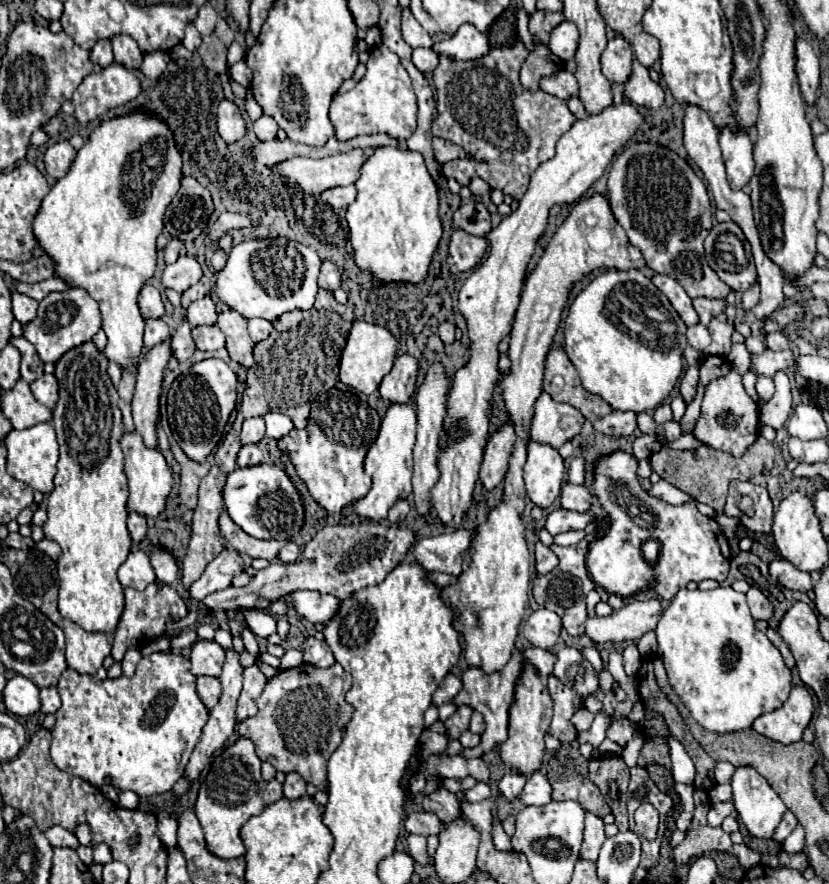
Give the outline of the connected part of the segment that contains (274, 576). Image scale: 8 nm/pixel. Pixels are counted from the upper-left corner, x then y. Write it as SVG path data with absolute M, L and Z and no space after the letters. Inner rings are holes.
M358 522L358 524L352 524L352 526L324 526L306 546L304 546L304 552L302 556L294 562L294 564L284 564L284 562L272 562L268 568L264 570L258 570L258 574L254 576L254 580L244 586L244 588L226 588L224 592L214 592L210 596L204 598L204 612L206 610L212 610L212 612L230 612L230 610L236 610L240 606L244 608L254 608L256 604L256 598L258 596L264 596L266 600L276 600L280 596L290 596L292 592L296 590L316 590L320 594L332 594L340 600L348 600L354 592L362 590L362 588L368 588L368 586L376 586L380 584L386 574L396 568L408 554L410 546L416 542L412 530L408 528L402 528L402 526L390 526L390 524L380 524L380 522Z

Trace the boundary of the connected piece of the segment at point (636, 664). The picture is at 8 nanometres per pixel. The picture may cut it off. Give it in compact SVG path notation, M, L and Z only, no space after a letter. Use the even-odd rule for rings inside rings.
M628 646L624 650L624 668L626 668L626 674L628 676L634 676L642 666L642 656L638 652L636 646Z

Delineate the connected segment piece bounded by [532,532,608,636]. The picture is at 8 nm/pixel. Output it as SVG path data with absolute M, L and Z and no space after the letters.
M596 532L590 534L590 536L586 536L586 538L584 538L582 542L578 542L576 546L562 548L562 546L558 546L558 544L552 544L550 548L552 548L552 552L558 556L560 564L558 564L550 574L546 574L546 576L536 576L536 580L532 582L532 596L534 596L534 600L536 600L540 606L544 606L544 608L556 612L556 614L562 618L562 624L564 624L564 628L566 628L566 632L568 632L570 636L580 636L580 634L584 634L584 620L588 618L584 598L586 598L586 594L588 594L590 590L598 590L598 594L602 596L602 600L604 600L604 602L608 600L608 592L606 592L604 588L596 586L596 584L590 580L588 570L586 570L586 554L588 554L588 546L590 546L590 542L592 542L594 538L596 538Z

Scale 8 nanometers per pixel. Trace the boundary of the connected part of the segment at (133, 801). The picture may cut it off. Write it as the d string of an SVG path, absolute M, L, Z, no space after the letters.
M130 790L120 792L120 806L122 806L122 808L134 810L134 808L138 806L138 802L140 802L140 798L138 798L134 792L130 792Z

